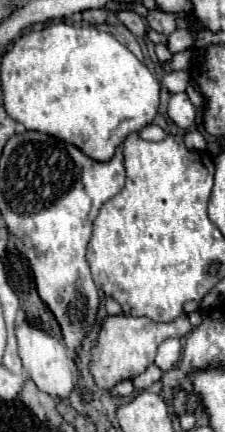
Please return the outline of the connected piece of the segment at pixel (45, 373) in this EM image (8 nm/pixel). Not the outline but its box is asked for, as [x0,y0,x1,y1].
[16,322,74,400]

